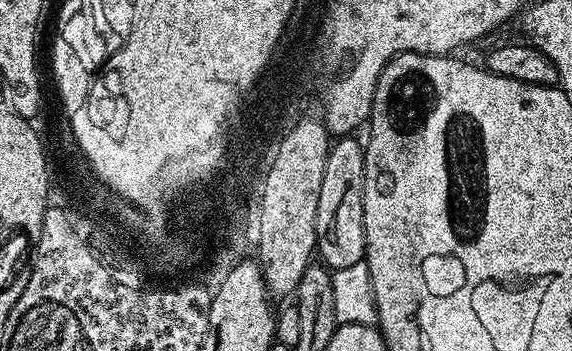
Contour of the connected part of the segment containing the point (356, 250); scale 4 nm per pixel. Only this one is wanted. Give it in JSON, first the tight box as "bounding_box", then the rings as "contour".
{"bounding_box":[315,137,365,272],"contour":[[[340,137],[328,148],[322,190],[318,193],[315,254],[323,266],[333,272],[365,261],[364,228],[364,149],[356,137]]]}

